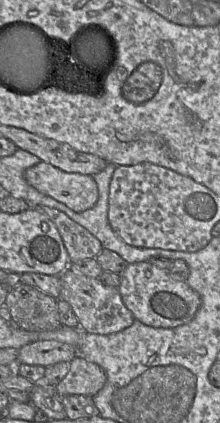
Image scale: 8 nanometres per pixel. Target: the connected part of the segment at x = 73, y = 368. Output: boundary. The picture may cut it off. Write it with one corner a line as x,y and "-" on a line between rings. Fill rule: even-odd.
76,355
69,362
67,375
55,386
55,389
60,396
93,397
104,387
106,380
106,373
100,366

